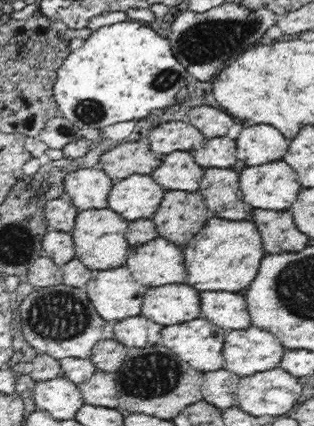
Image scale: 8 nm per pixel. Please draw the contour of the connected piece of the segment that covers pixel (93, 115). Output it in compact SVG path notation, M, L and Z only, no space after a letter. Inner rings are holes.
M119 22L103 26L93 32L73 53L69 53L57 71L54 82L54 100L59 114L72 125L83 129L102 129L118 122L141 120L156 111L176 106L187 84L185 67L177 61L171 51L169 41L162 33L140 22Z

